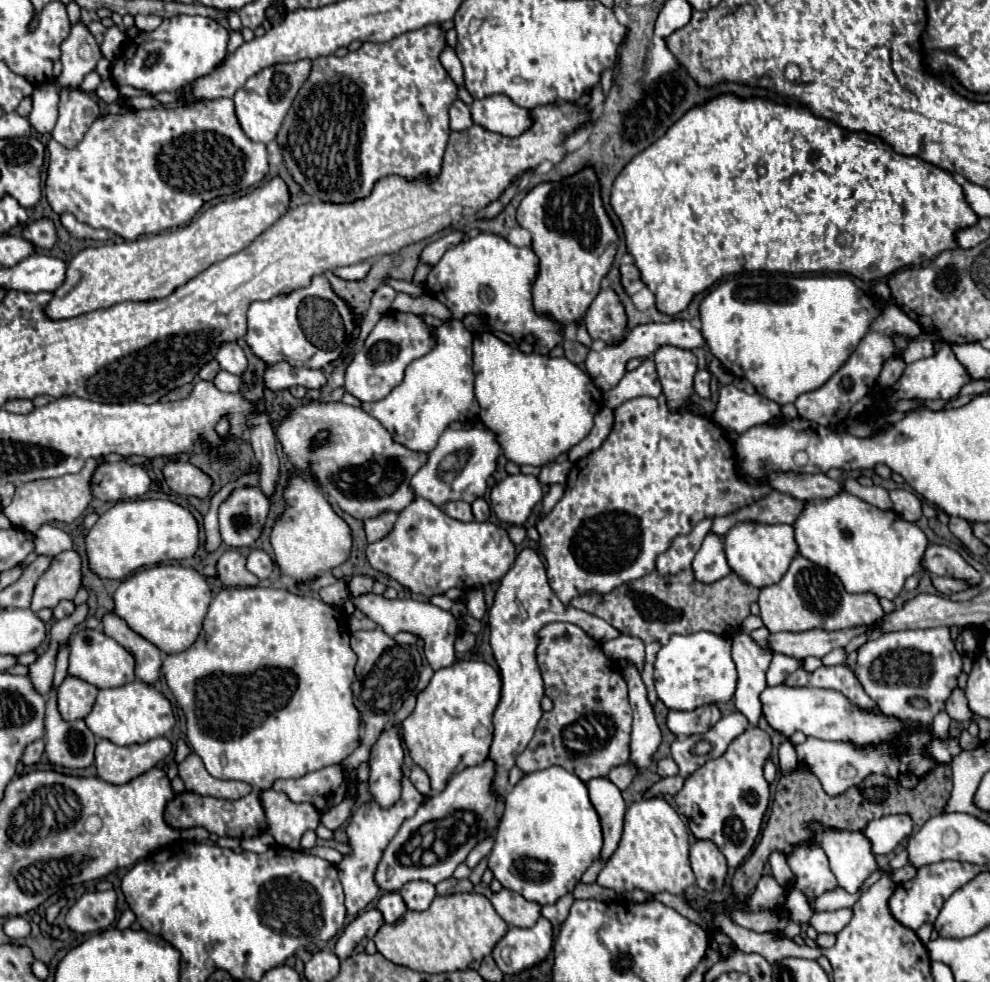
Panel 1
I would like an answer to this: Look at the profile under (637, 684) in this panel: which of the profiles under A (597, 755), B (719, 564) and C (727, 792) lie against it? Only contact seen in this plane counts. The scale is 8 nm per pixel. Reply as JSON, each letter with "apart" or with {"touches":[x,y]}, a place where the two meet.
{"A":{"touches":[632,712]},"B":"apart","C":"apart"}

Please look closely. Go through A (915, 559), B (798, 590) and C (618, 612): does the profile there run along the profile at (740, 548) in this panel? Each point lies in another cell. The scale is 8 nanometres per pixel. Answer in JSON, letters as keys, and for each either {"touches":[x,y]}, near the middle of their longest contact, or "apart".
{"A":{"touches":[795,539]},"B":{"touches":[782,575]},"C":{"touches":[745,581]}}

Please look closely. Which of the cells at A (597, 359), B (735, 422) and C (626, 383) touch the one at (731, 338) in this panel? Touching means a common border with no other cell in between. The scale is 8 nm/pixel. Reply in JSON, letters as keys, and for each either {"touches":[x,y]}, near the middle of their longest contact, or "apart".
{"A":{"touches":[701,334]},"B":{"touches":[768,399]},"C":"apart"}

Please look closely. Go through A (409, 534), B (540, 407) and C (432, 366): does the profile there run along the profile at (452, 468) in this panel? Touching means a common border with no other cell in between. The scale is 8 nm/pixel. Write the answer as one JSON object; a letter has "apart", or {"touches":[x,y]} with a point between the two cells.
{"A":{"touches":[428,500]},"B":{"touches":[492,431]},"C":{"touches":[437,440]}}

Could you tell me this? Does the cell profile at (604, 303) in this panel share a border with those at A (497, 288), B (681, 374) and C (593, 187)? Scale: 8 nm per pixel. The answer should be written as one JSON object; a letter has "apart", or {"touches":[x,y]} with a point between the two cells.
{"A":"apart","B":"apart","C":{"touches":[590,303]}}

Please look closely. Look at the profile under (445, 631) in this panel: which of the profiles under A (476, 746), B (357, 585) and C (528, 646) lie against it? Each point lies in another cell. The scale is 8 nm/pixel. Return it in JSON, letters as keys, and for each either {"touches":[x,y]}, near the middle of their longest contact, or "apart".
{"A":{"touches":[447,666]},"B":{"touches":[360,595]},"C":"apart"}

